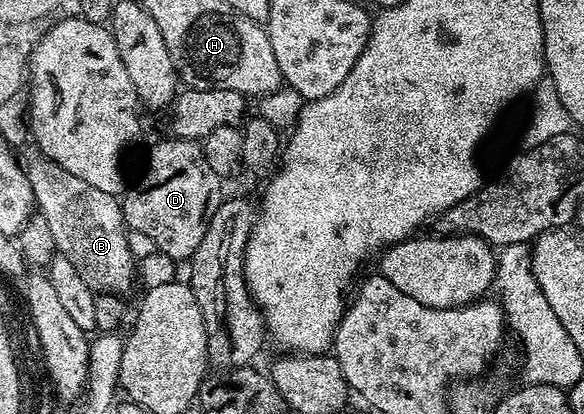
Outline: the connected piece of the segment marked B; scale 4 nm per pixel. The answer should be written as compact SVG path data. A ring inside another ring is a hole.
M39 149L29 150L23 156L22 166L36 198L35 206L39 214L46 217L50 233L54 233L57 252L78 269L82 281L86 281L92 291L127 296L132 282L138 279L138 260L131 255L129 228L124 222L121 200L102 193L102 189L94 189L94 185L86 185L86 181L74 177L74 173L66 173L62 165L50 161Z

